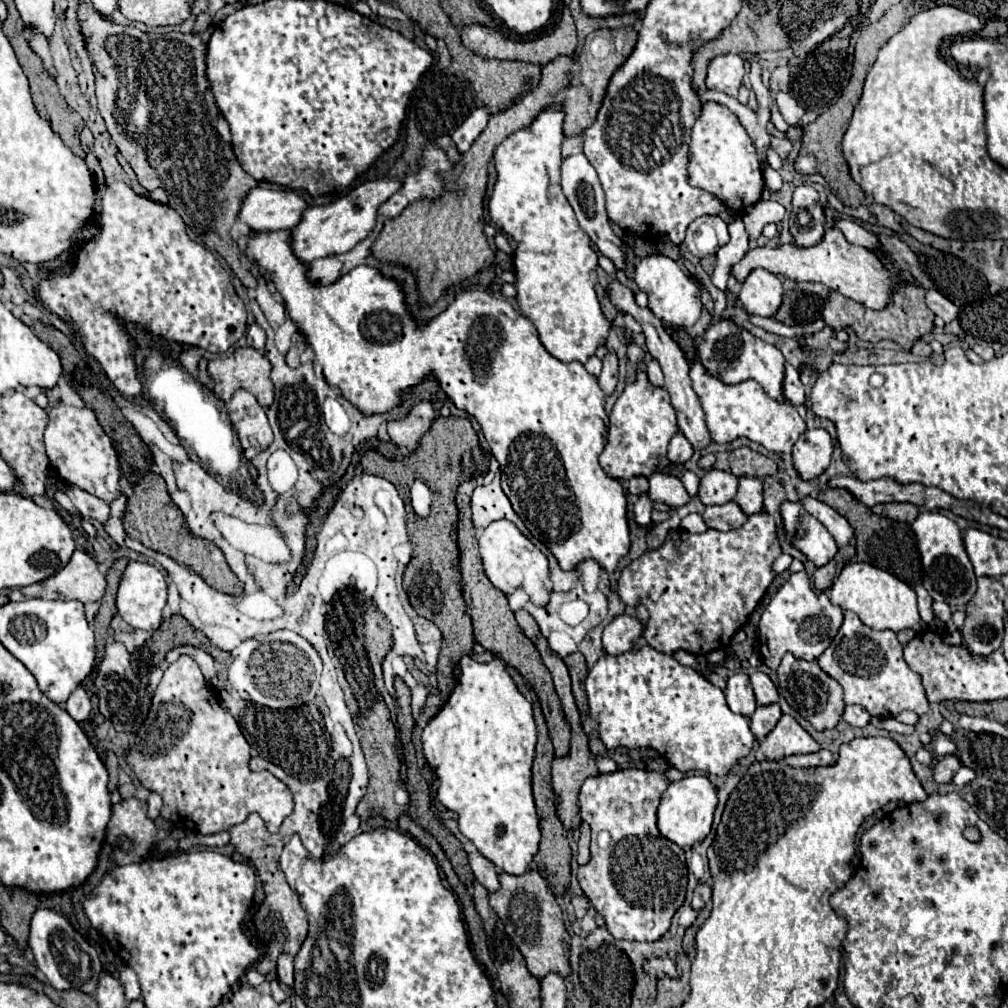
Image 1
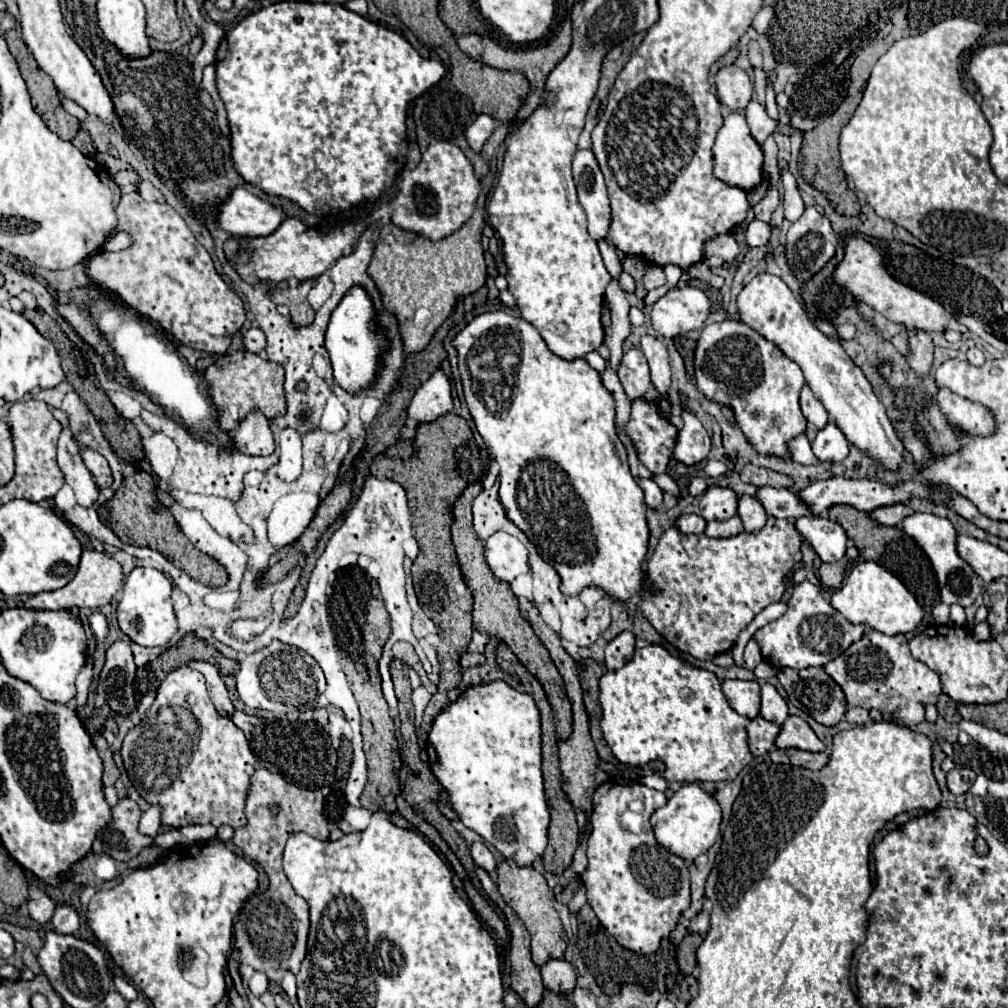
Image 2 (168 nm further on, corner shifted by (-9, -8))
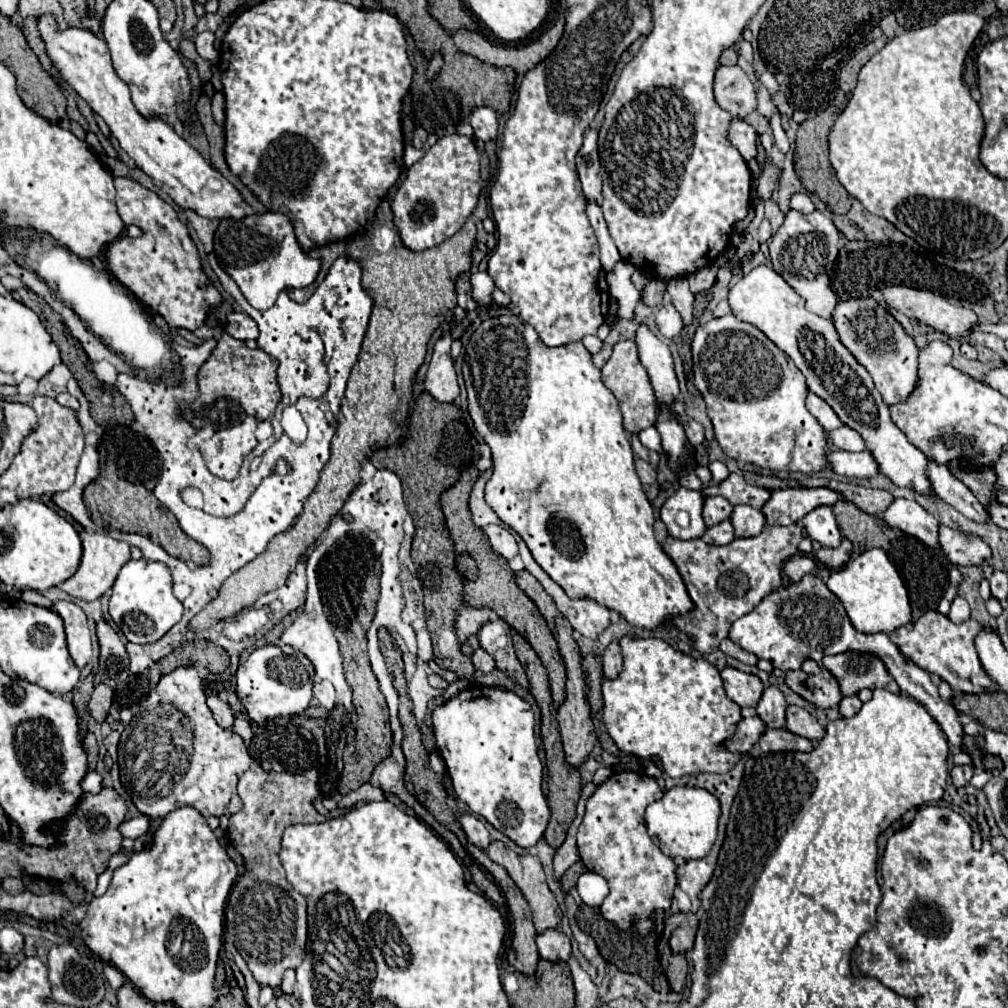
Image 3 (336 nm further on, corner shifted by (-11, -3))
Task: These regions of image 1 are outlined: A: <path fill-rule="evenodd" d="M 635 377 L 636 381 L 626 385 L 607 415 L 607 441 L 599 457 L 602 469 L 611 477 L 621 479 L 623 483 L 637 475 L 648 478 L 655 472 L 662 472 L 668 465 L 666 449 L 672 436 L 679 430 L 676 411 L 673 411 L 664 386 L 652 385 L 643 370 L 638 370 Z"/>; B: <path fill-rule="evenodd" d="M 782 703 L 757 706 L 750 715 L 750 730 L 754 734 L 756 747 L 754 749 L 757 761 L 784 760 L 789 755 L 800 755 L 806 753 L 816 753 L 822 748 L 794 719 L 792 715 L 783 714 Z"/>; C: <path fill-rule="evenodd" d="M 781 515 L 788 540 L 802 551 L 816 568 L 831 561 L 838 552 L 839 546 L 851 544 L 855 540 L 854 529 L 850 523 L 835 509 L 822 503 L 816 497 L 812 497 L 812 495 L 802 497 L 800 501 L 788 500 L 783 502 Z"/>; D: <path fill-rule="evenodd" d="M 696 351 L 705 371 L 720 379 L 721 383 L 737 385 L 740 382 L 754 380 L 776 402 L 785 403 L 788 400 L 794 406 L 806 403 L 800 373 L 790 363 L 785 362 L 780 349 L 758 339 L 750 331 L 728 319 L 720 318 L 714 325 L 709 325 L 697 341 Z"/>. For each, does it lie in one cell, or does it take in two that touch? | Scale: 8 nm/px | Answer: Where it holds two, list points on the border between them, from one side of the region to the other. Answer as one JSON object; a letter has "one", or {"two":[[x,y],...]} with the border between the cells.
{"A":"one","B":{"two":[[783,714],[771,729],[757,743]]},"C":{"two":[[799,501],[800,505],[825,527],[839,545]]},"D":{"two":[[785,362],[782,391],[787,399]]}}

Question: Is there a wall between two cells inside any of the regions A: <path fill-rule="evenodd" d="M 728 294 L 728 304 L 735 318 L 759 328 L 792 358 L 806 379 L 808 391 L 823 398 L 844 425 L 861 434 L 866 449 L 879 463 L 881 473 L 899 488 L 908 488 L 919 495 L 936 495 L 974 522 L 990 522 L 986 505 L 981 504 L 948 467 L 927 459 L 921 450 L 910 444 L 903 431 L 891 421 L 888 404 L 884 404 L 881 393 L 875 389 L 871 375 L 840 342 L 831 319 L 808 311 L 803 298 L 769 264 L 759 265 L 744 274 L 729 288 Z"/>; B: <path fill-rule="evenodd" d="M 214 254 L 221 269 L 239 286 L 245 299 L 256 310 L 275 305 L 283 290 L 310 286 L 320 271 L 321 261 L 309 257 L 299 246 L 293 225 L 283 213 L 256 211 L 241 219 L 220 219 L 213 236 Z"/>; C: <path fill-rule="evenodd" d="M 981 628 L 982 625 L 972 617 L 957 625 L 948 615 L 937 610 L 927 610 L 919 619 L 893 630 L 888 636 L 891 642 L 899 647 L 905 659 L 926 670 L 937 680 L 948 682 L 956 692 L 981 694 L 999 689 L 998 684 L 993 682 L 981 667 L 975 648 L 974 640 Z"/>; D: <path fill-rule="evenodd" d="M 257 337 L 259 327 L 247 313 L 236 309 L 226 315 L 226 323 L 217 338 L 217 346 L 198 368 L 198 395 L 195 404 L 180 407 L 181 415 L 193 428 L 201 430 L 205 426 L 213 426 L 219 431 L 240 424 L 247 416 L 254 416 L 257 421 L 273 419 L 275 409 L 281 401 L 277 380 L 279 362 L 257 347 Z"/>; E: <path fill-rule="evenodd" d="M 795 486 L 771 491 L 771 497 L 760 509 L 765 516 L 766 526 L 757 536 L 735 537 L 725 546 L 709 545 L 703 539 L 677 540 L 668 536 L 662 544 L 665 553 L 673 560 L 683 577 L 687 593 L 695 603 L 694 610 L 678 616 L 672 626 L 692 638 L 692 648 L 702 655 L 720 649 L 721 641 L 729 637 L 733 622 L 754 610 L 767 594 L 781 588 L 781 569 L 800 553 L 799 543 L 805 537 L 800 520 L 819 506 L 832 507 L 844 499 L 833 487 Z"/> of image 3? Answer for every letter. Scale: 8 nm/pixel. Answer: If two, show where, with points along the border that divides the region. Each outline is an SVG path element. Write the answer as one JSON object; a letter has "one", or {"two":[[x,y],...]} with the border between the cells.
{"A":{"two":[[928,459],[926,473],[934,494]]},"B":"one","C":"one","D":{"two":[[223,330],[238,339],[254,344]]},"E":{"two":[[799,523],[792,523],[790,525],[766,524]]}}

